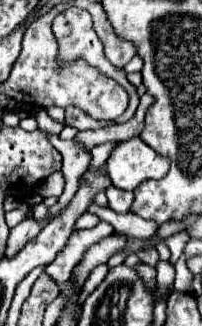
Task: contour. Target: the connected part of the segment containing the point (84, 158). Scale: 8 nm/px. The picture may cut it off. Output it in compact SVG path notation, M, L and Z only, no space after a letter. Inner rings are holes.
M48 135L48 141L62 153L62 173L66 177L64 193L60 195L60 201L49 207L48 214L57 214L66 207L66 203L72 199L72 195L78 191L78 177L86 173L90 163L90 153L82 151L82 147L74 147L74 141L62 141L56 135Z

